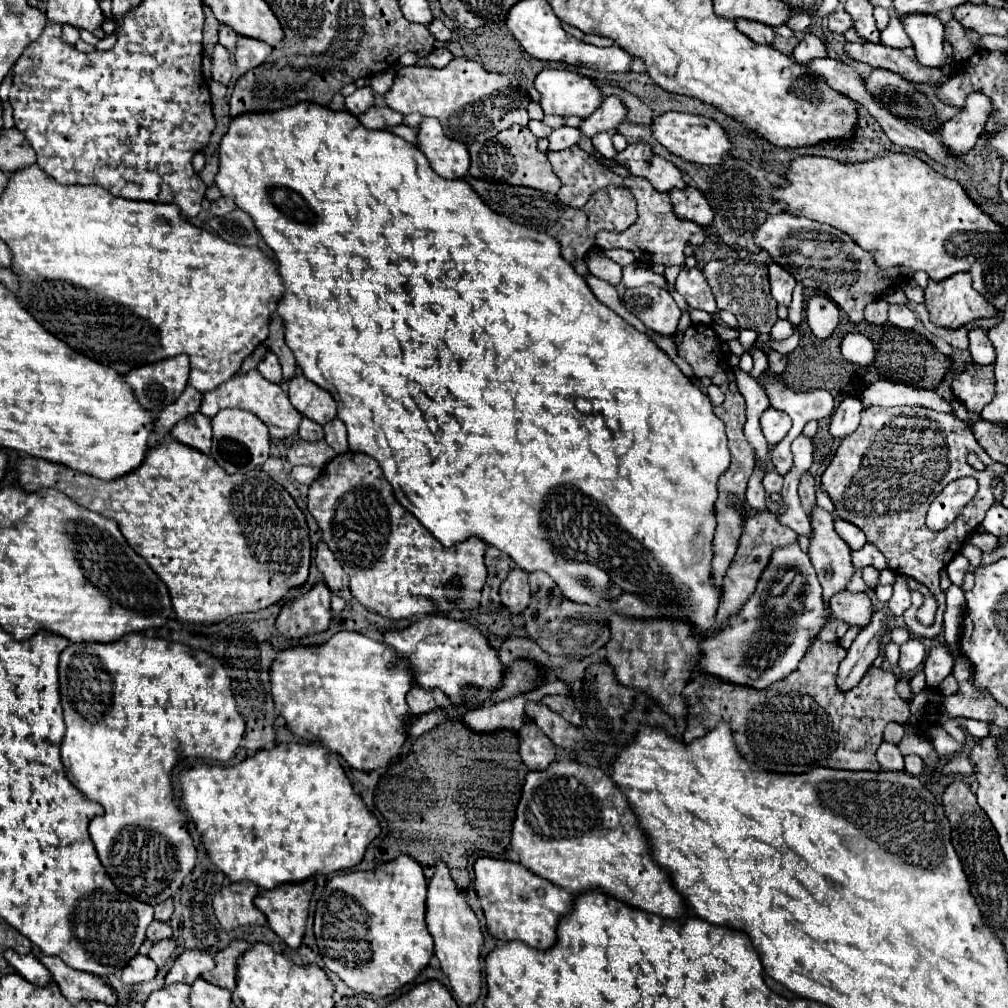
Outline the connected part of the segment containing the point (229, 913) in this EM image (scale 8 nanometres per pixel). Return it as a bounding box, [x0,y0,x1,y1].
[213,882,267,930]

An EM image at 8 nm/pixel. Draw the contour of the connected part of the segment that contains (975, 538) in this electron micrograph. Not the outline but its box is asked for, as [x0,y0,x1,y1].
[967,532,999,552]

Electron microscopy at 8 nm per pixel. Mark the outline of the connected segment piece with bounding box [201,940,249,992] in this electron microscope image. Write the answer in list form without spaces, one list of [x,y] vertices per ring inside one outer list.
[[[233,940],[225,950],[215,954],[215,968],[201,974],[207,982],[219,986],[219,988],[227,988],[229,992],[233,992],[235,988],[235,972],[237,972],[237,958],[249,948],[249,944],[245,940]]]

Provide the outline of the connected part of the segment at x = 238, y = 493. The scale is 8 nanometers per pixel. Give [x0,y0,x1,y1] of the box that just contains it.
[17,436,311,624]

